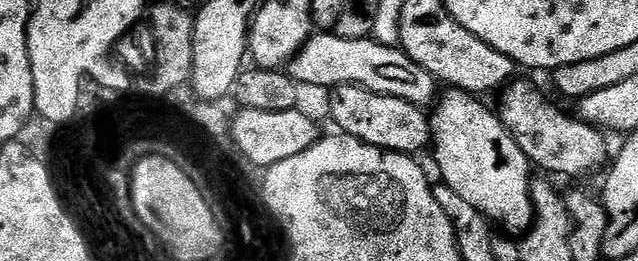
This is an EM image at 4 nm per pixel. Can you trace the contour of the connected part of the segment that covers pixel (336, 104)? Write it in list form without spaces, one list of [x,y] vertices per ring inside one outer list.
[[[358,85],[337,86],[336,93],[338,95],[330,101],[330,113],[345,136],[358,138],[368,145],[410,155],[429,146],[431,120],[419,106],[406,103],[401,97],[382,96],[380,93],[370,92]]]

